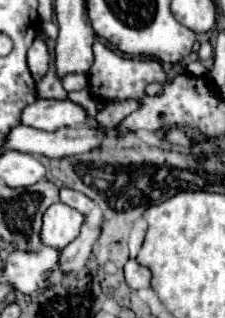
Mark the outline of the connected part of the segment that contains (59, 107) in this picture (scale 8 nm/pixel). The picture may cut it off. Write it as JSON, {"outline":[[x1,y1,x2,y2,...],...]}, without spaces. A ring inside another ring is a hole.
{"outline":[[43,100,27,106,21,114,21,124,39,130,59,130,63,126,79,126,87,120,83,106,71,100]]}

